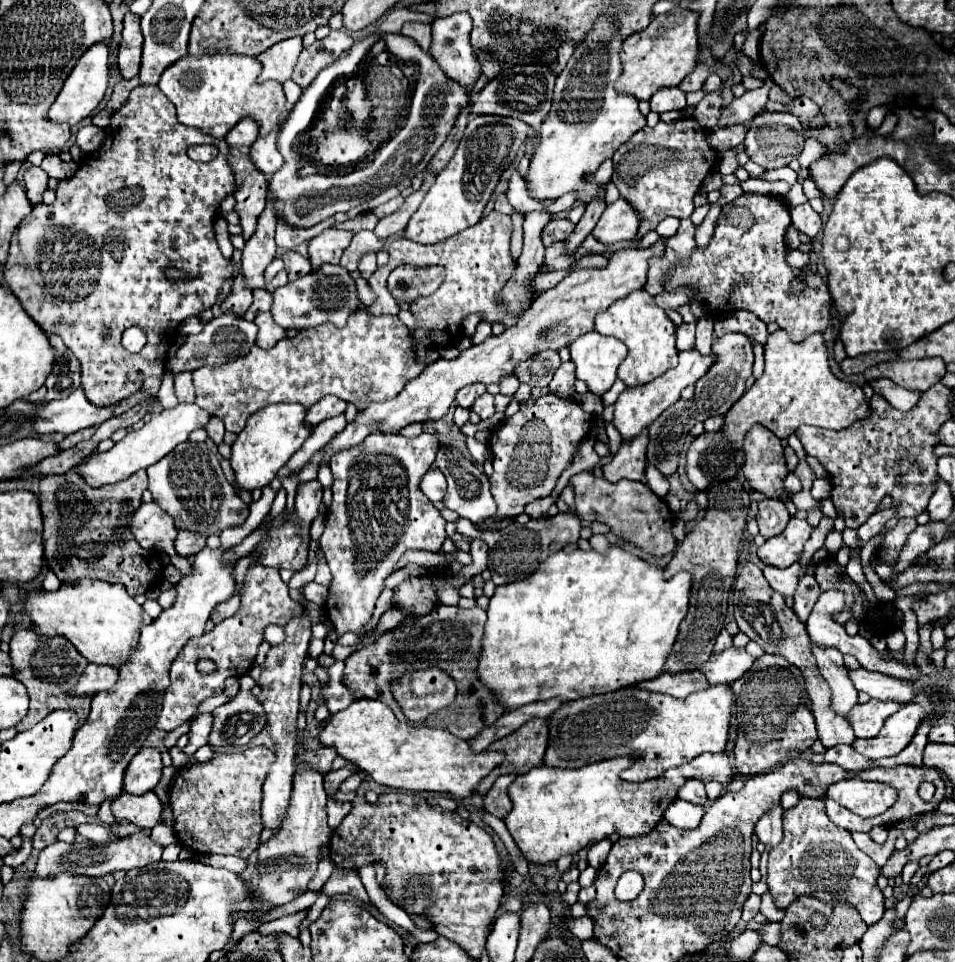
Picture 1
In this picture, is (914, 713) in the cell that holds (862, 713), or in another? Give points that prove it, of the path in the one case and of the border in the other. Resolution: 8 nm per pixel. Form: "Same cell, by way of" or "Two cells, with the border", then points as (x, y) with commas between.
Two cells, with the border (856, 739), (869, 739), (877, 736), (884, 726), (885, 720), (895, 714), (901, 706)

